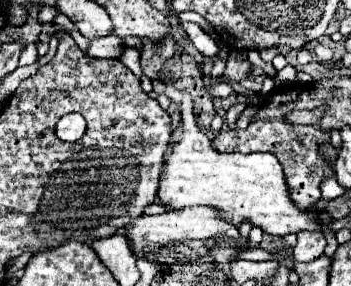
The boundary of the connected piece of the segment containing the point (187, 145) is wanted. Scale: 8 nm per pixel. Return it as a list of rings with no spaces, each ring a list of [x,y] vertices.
[[[183,91],[180,103],[183,138],[174,144],[174,148],[166,154],[158,196],[168,208],[186,208],[186,206],[212,206],[222,210],[222,216],[232,224],[242,224],[250,220],[260,226],[266,234],[286,236],[298,234],[302,230],[322,230],[328,220],[326,210],[300,210],[296,202],[288,194],[286,178],[282,164],[270,152],[256,154],[222,154],[206,144],[206,136],[198,130],[193,114],[193,101],[188,92]]]

